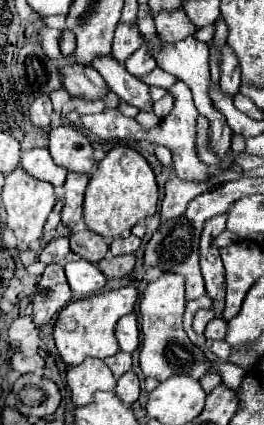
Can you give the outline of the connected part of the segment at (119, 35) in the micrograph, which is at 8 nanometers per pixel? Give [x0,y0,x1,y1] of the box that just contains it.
[112,23,140,63]

